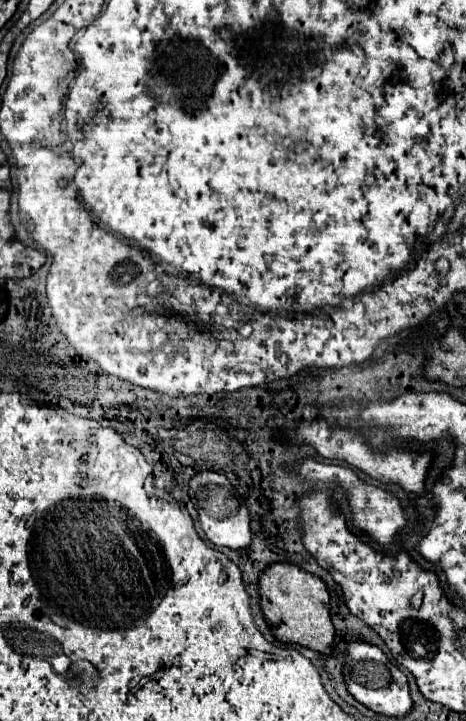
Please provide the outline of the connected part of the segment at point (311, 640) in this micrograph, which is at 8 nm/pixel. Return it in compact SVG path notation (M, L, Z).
M272 563L258 577L260 607L272 635L282 643L296 643L330 655L334 627L330 621L330 595L324 581L292 563Z

